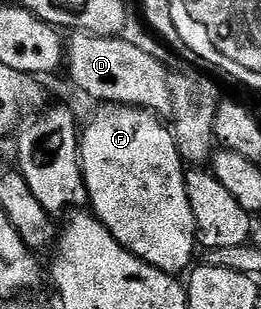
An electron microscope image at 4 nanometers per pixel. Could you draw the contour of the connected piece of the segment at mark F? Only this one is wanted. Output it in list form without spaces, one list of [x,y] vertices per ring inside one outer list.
[[[105,103],[98,109],[101,110],[94,115],[93,122],[86,129],[84,126],[79,137],[81,170],[92,212],[107,227],[107,231],[111,231],[113,238],[139,259],[151,263],[156,269],[162,269],[164,273],[184,274],[194,264],[193,249],[198,248],[197,228],[191,203],[187,199],[187,166],[177,150],[172,128],[166,122],[164,125],[161,122],[164,120],[158,114],[148,109],[137,109],[134,105]]]

